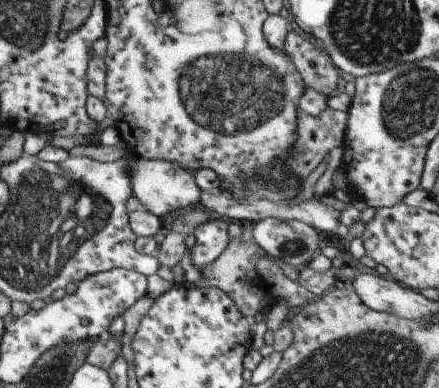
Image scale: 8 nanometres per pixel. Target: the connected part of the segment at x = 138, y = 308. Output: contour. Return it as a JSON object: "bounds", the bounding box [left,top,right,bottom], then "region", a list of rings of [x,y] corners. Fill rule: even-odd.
{"bounds":[120,294,155,366],"region":[[[145,294],[135,305],[131,305],[131,307],[121,315],[124,323],[122,338],[120,340],[121,356],[127,365],[130,363],[134,366],[134,352],[132,351],[131,340],[138,329],[141,319],[149,311],[154,300],[155,299],[151,298],[148,294]]]}

